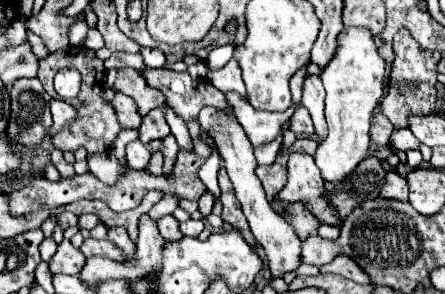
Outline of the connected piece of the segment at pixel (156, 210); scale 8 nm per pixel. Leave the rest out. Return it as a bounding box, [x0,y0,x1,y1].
[149,194,181,220]

